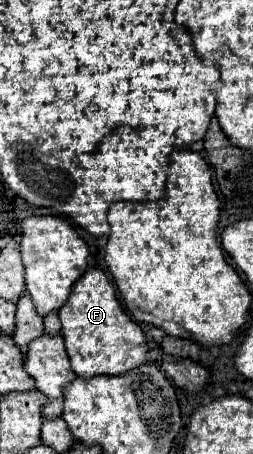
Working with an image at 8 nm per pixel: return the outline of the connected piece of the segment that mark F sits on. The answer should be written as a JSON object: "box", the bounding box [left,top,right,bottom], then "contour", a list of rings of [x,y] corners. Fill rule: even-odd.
{"box":[59,268,147,376],"contour":[[[87,268],[73,284],[67,302],[59,310],[61,334],[77,376],[125,374],[147,362],[147,340],[141,326],[121,308],[115,288],[101,268]]]}

